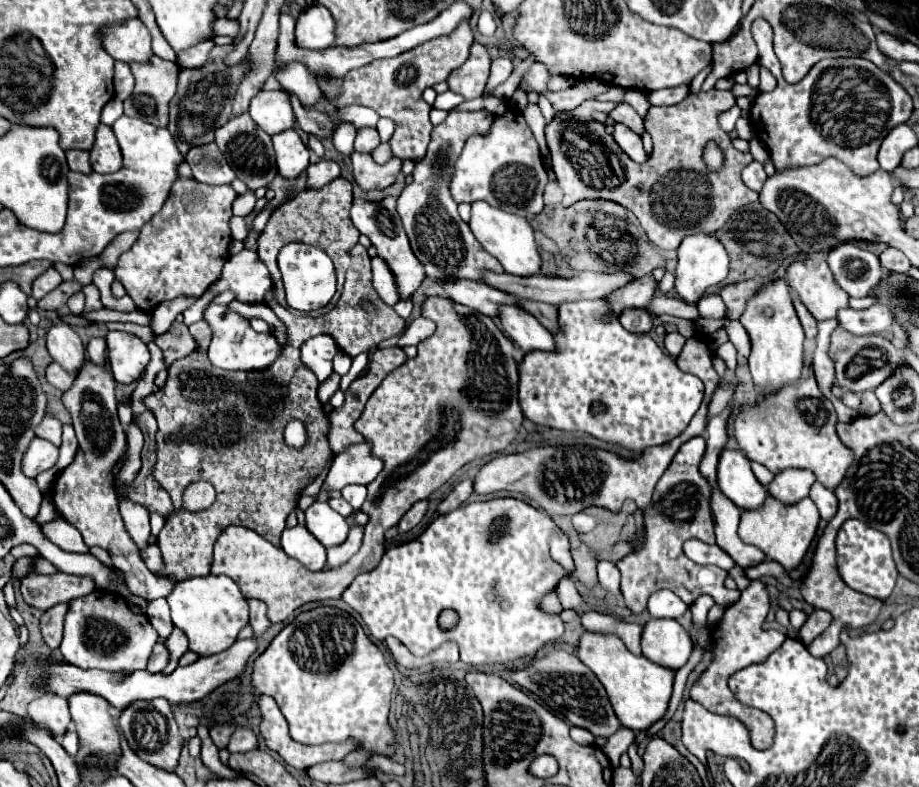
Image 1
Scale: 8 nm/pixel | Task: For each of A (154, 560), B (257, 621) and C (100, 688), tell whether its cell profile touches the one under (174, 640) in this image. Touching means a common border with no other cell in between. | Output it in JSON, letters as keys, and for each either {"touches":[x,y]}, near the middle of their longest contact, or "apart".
{"A":"apart","B":"apart","C":{"touches":[170,673]}}

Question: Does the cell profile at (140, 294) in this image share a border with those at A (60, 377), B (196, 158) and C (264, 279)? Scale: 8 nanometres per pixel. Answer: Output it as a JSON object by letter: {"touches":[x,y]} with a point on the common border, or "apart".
{"A":"apart","B":{"touches":[208,183]},"C":{"touches":[221,273]}}

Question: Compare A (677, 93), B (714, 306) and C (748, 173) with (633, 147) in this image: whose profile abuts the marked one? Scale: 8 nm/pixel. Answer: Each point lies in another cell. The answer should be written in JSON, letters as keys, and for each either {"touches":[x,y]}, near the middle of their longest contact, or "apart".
{"A":"apart","B":"apart","C":"apart"}

